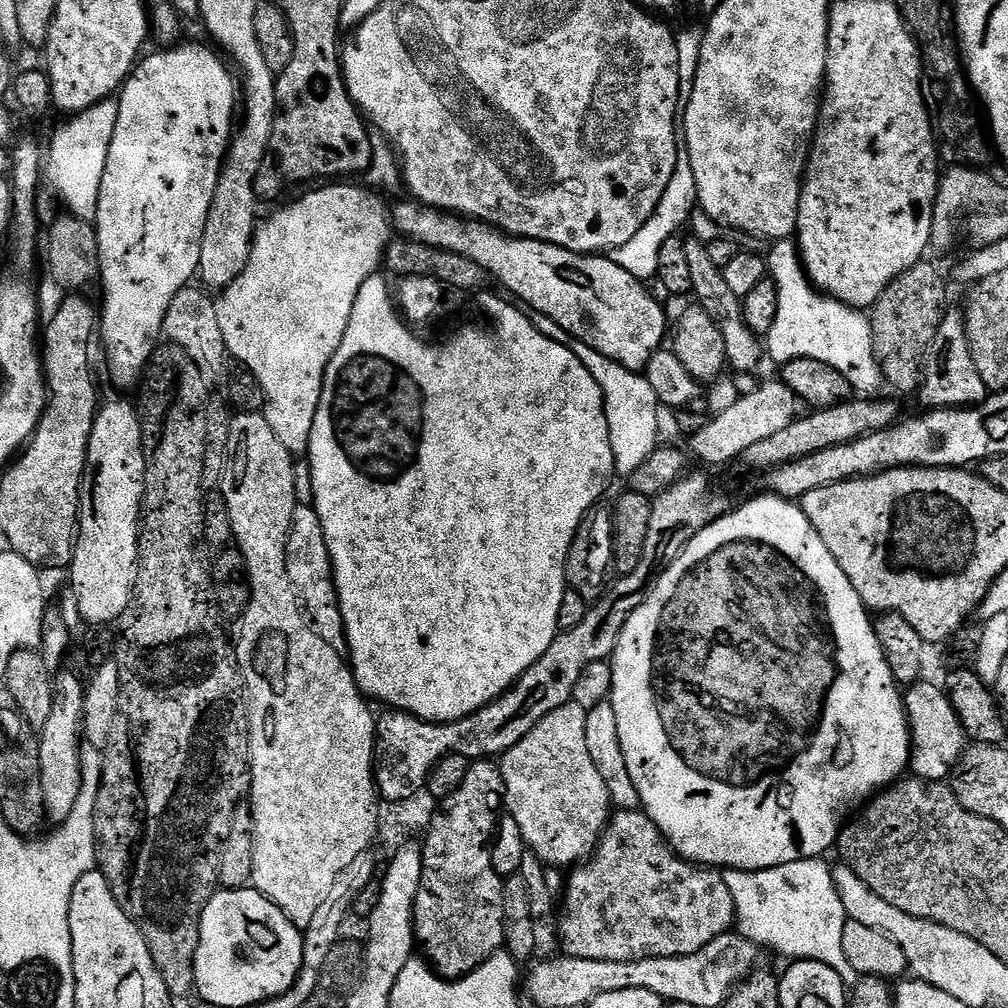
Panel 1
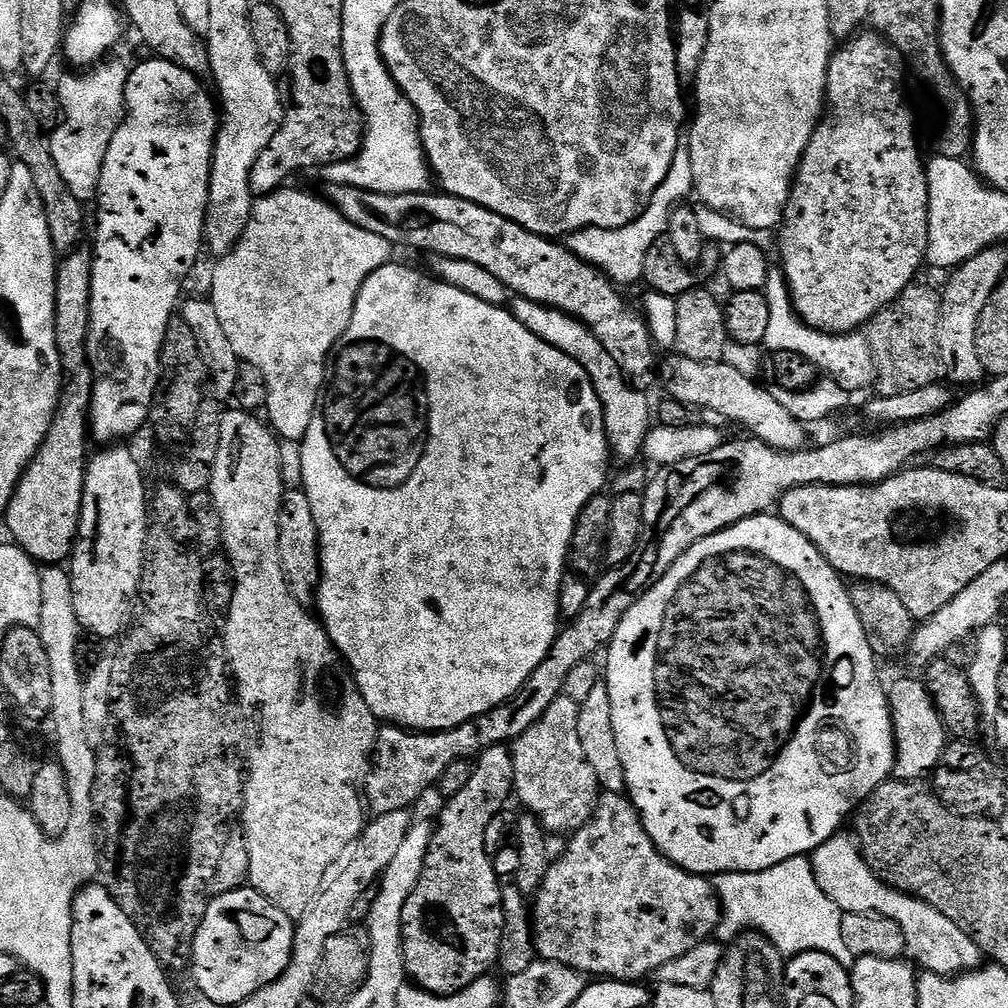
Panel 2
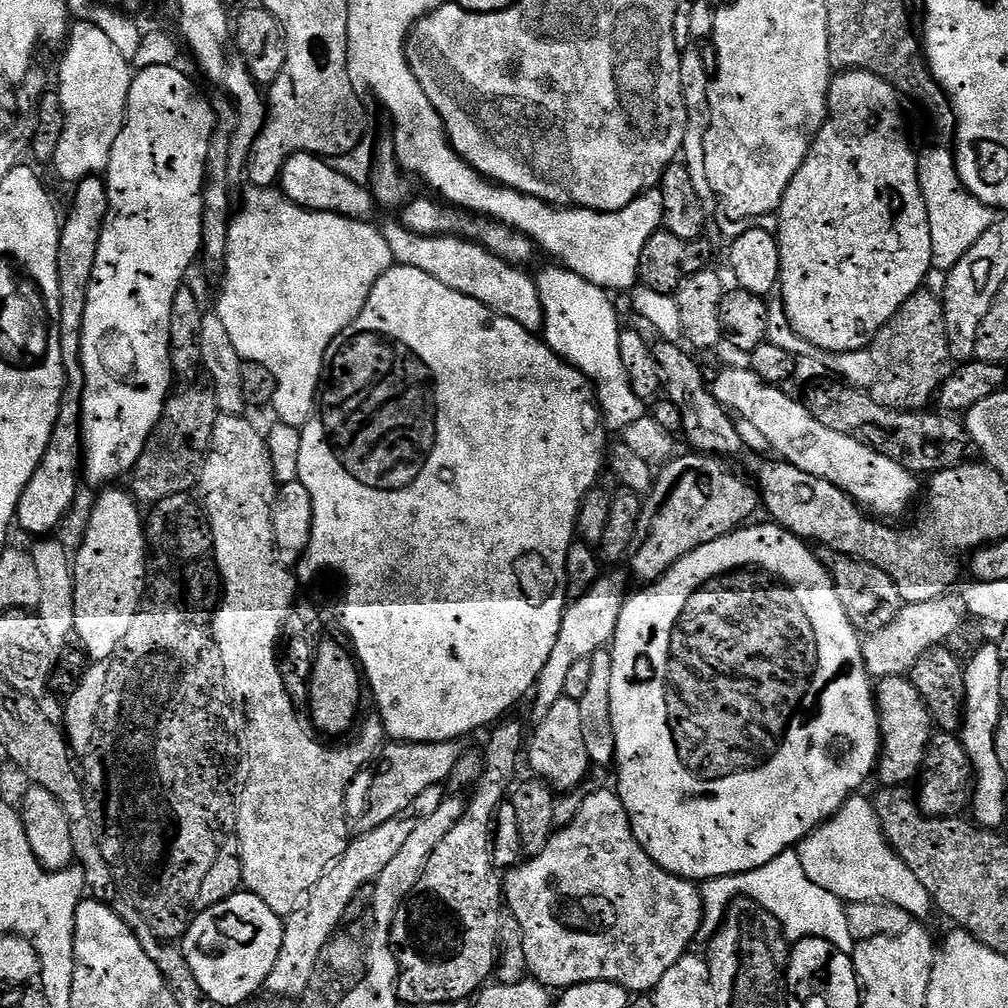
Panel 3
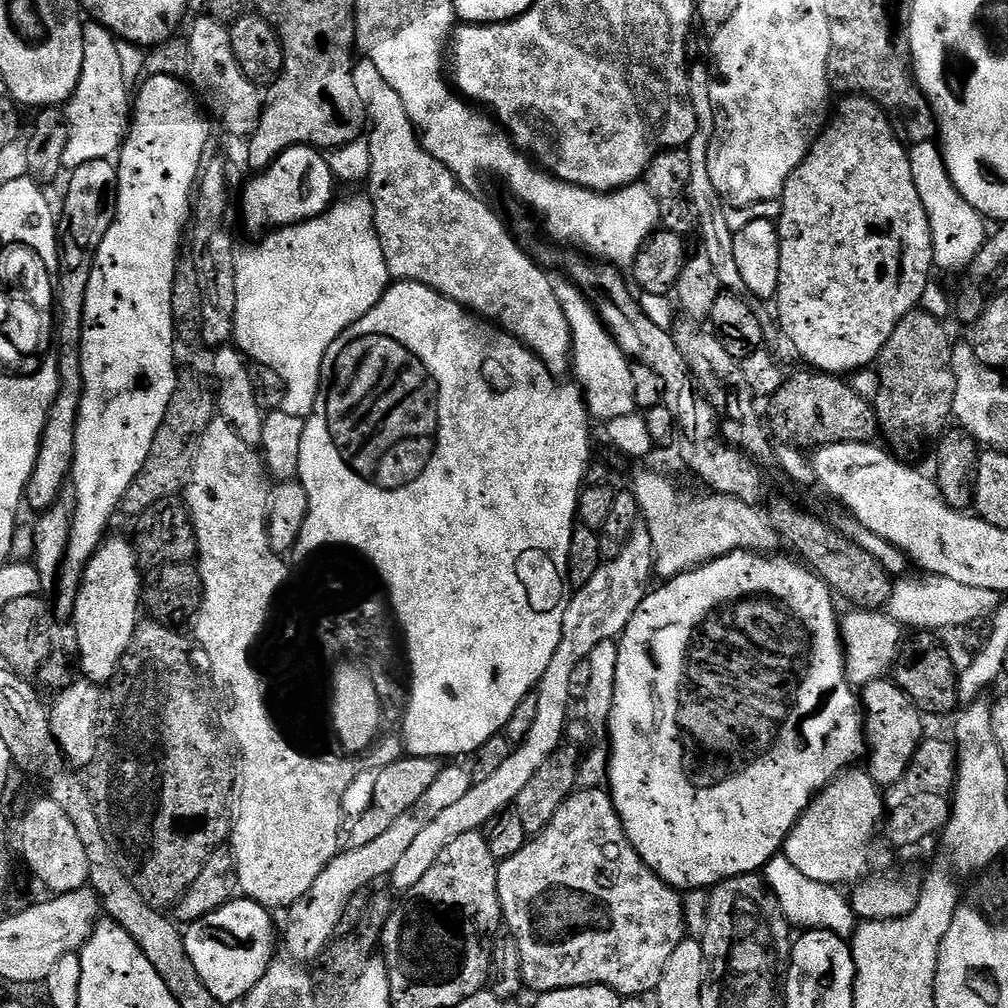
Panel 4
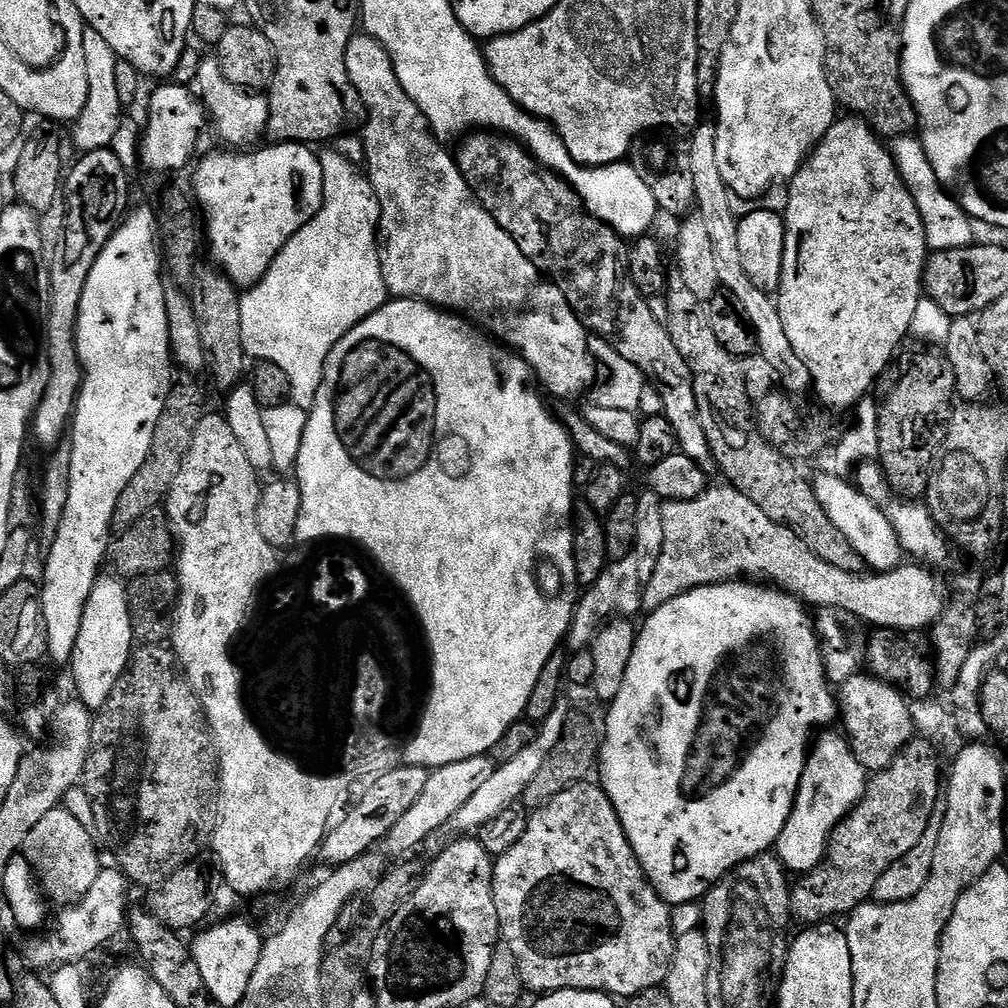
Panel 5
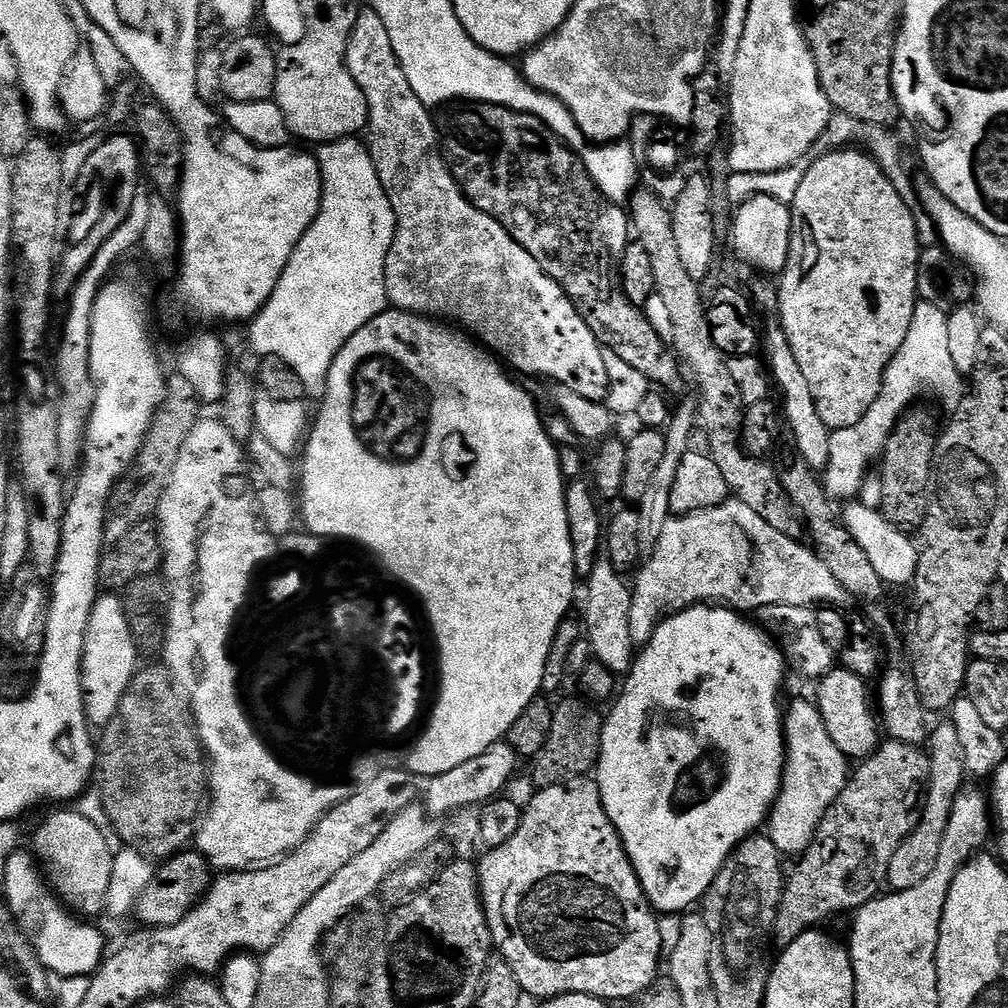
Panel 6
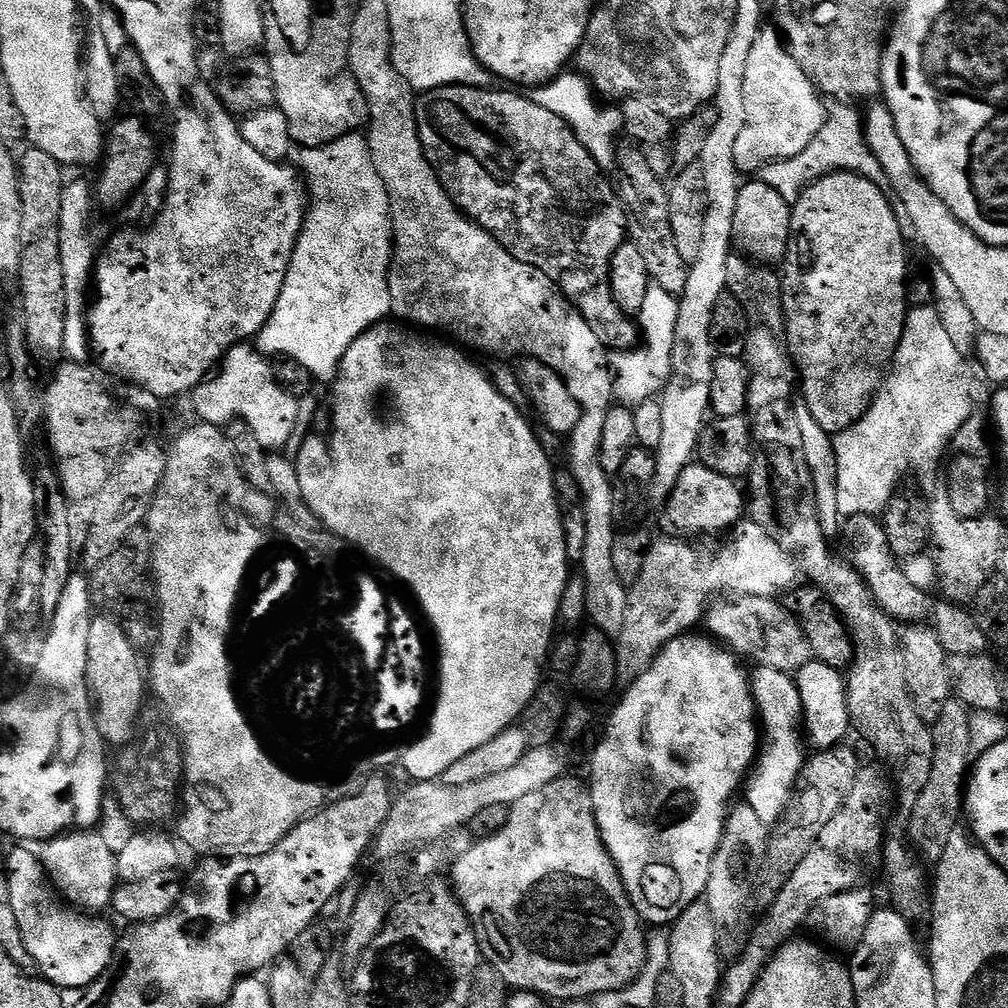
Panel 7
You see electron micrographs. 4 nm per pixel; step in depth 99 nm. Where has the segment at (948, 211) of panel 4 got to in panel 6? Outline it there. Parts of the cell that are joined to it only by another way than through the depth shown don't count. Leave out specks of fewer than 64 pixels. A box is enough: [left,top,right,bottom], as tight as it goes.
[811,111,938,245]

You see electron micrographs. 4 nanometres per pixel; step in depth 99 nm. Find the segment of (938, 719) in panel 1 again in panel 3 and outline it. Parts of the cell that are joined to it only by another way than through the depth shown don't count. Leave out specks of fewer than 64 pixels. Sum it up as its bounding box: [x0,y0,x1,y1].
[875,676,934,788]

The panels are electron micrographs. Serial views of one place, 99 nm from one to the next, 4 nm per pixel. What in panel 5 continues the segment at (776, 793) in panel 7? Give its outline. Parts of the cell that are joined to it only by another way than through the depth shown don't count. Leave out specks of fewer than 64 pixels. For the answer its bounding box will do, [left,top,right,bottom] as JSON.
[775,731,869,874]

